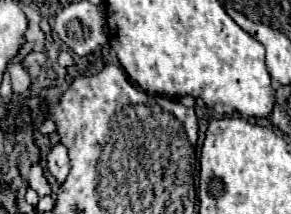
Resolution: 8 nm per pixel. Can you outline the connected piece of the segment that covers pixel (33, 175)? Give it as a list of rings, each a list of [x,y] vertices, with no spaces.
[[[34,164],[32,170],[30,170],[28,186],[30,186],[32,190],[36,190],[38,196],[48,196],[48,194],[52,192],[52,190],[50,190],[50,184],[48,184],[48,180],[44,178],[44,172],[42,172],[42,168],[40,168],[38,164]]]

